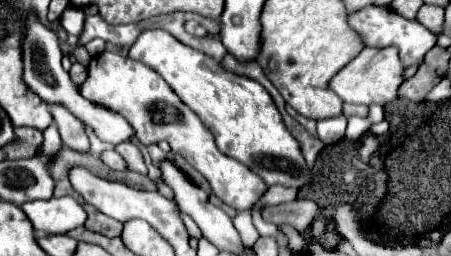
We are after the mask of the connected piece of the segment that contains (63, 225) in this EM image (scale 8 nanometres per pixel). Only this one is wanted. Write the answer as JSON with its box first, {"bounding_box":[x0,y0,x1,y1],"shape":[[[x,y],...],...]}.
{"bounding_box":[21,196,87,234],"shape":[[[71,196],[25,202],[21,204],[21,210],[27,214],[33,228],[43,234],[65,234],[83,226],[87,220],[85,210]]]}

